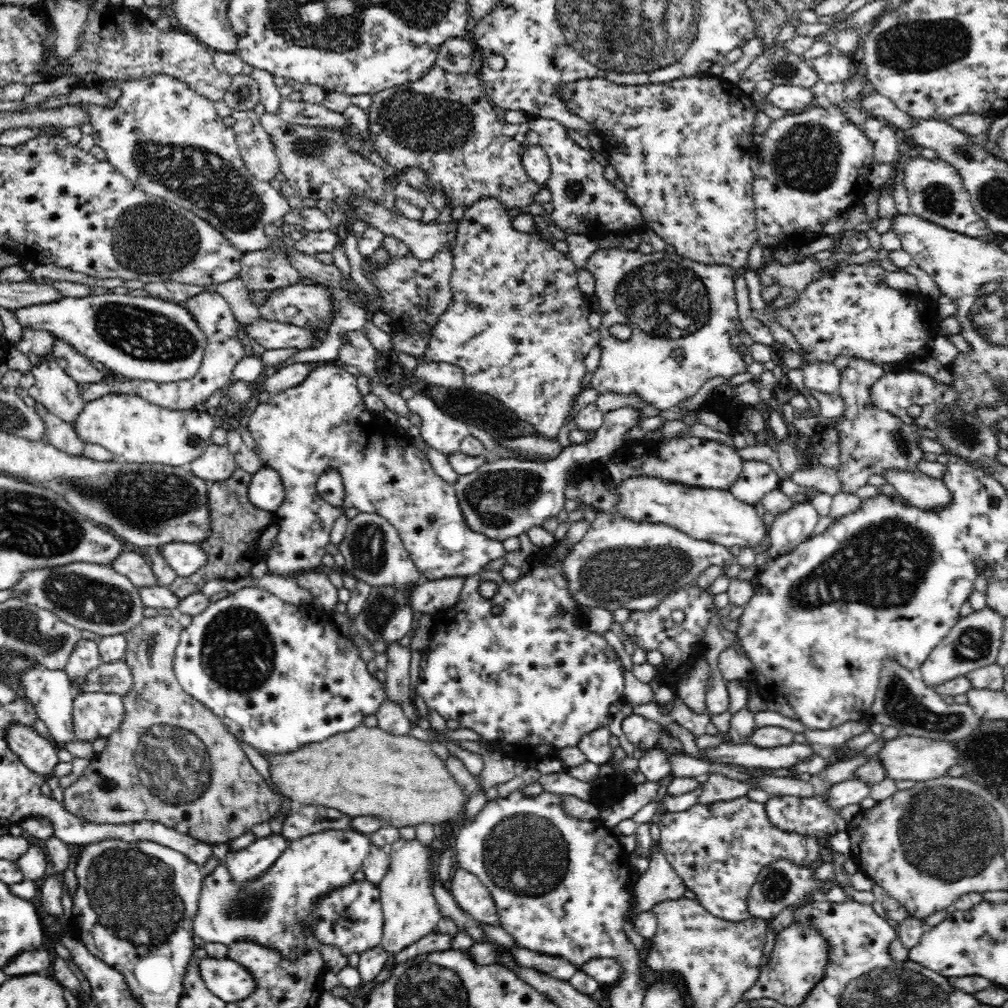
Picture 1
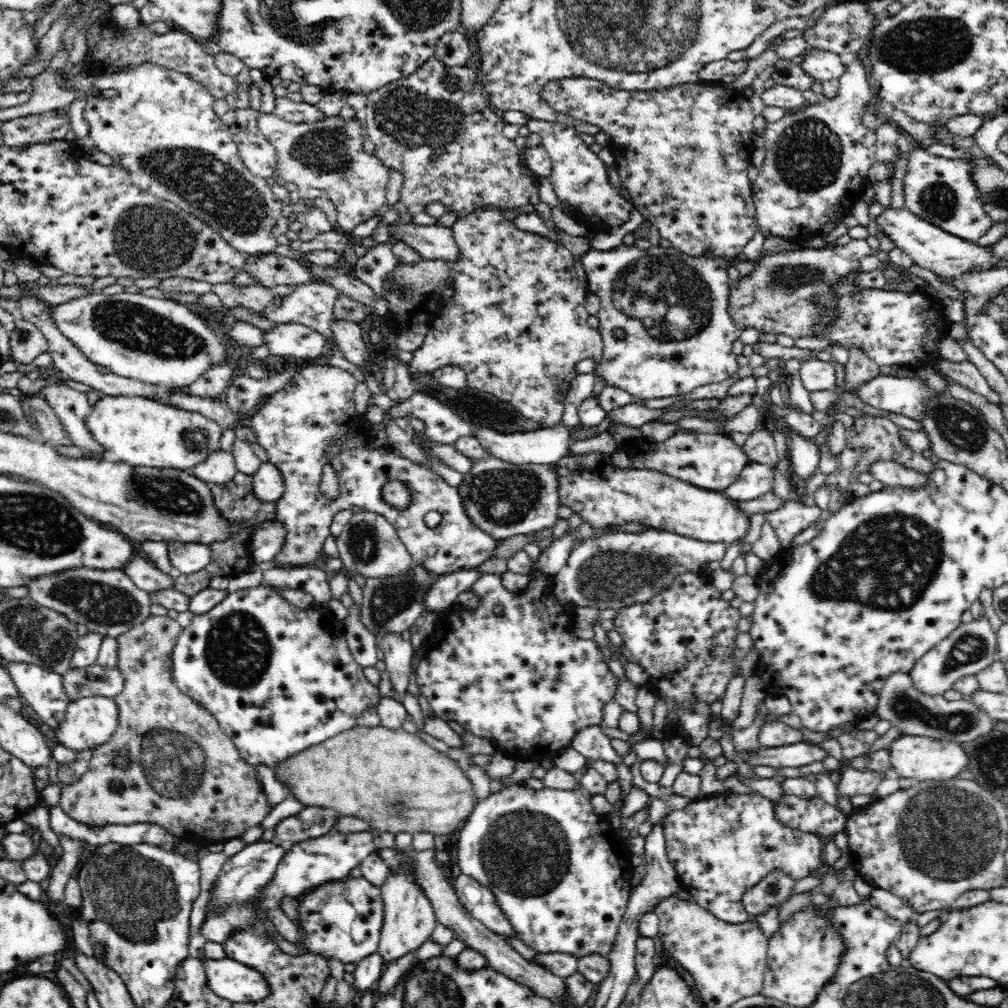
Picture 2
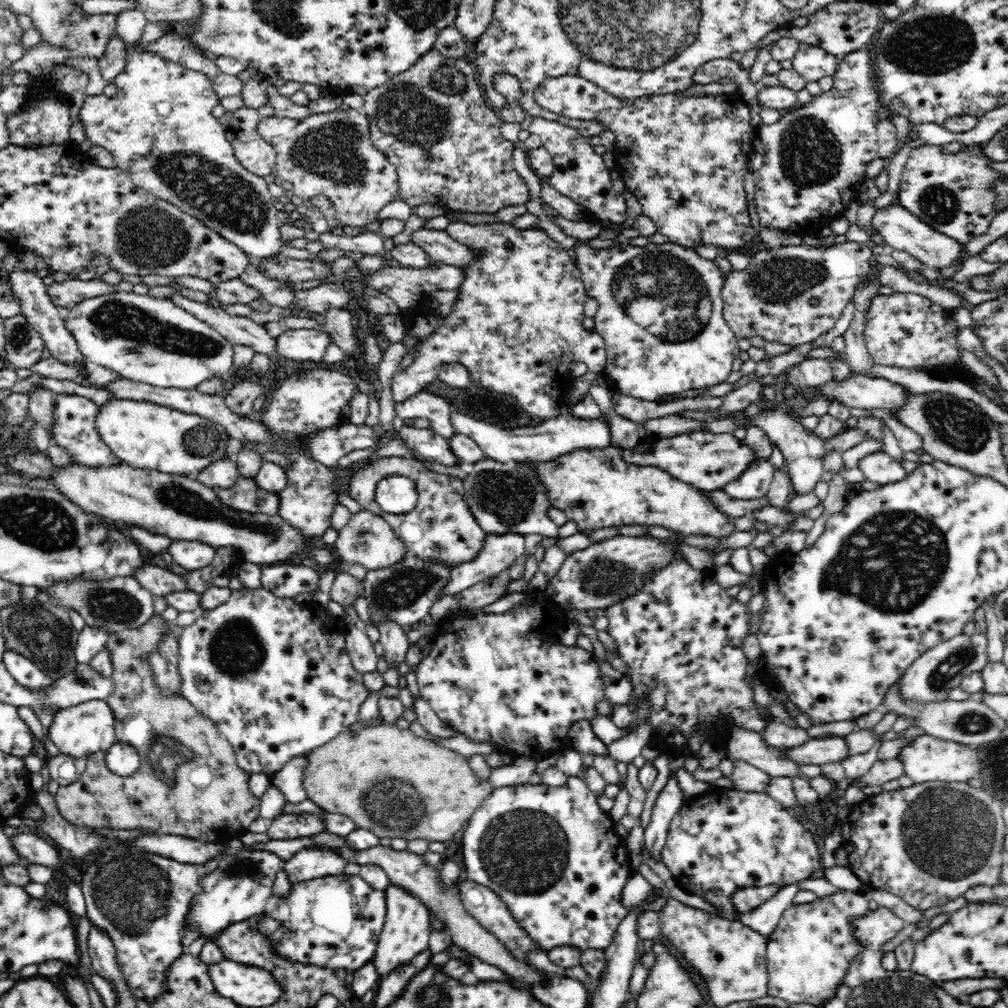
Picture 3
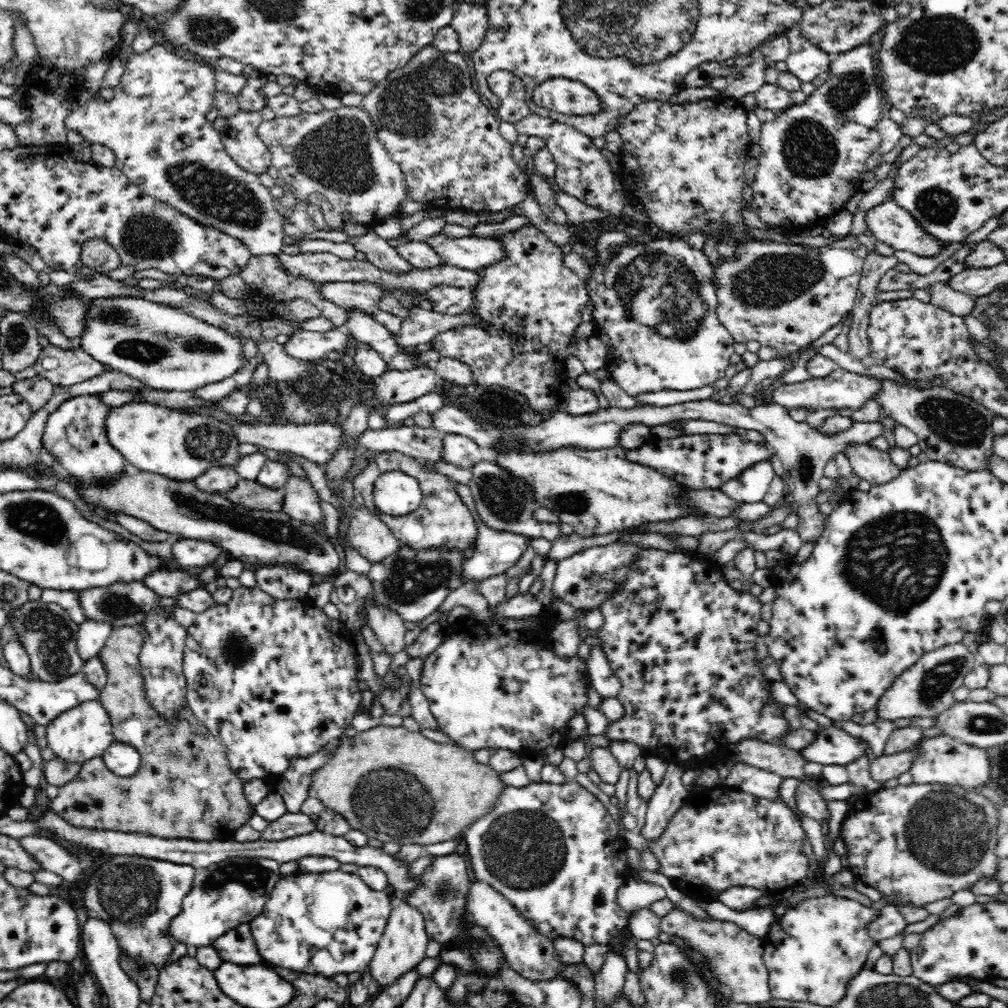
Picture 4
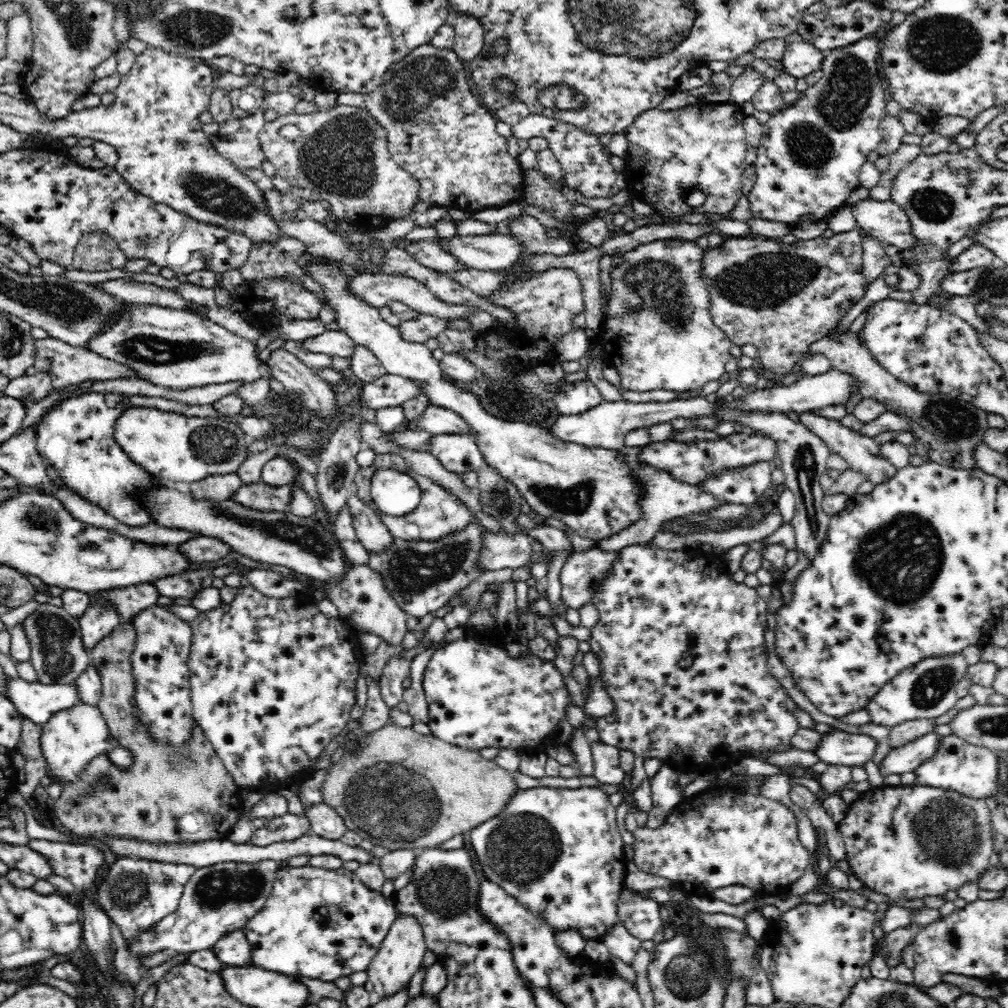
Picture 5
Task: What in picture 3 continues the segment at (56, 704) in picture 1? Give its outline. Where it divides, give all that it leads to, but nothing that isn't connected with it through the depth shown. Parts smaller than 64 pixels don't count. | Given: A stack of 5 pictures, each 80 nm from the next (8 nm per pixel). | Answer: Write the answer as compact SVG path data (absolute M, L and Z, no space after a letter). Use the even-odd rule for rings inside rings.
M6 650L4 657L3 664L22 687L30 690L45 690L53 684L54 680L44 676L31 661L24 660L22 655Z

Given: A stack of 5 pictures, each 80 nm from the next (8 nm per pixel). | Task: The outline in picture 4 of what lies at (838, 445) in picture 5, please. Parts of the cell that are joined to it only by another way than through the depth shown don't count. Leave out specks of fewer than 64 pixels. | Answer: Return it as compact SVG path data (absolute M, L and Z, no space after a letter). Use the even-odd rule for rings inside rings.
M848 442L842 453L848 458L853 472L871 485L886 484L900 474L901 468L892 463L890 455L868 442Z

